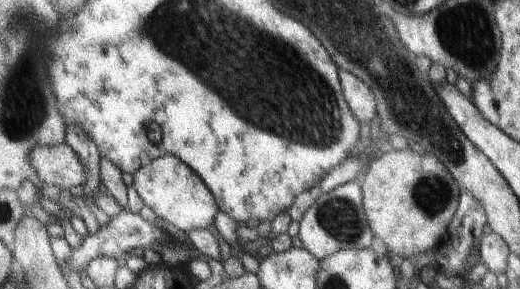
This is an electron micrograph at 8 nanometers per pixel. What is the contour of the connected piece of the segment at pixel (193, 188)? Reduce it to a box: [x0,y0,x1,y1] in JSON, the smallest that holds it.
[133,155,219,233]

